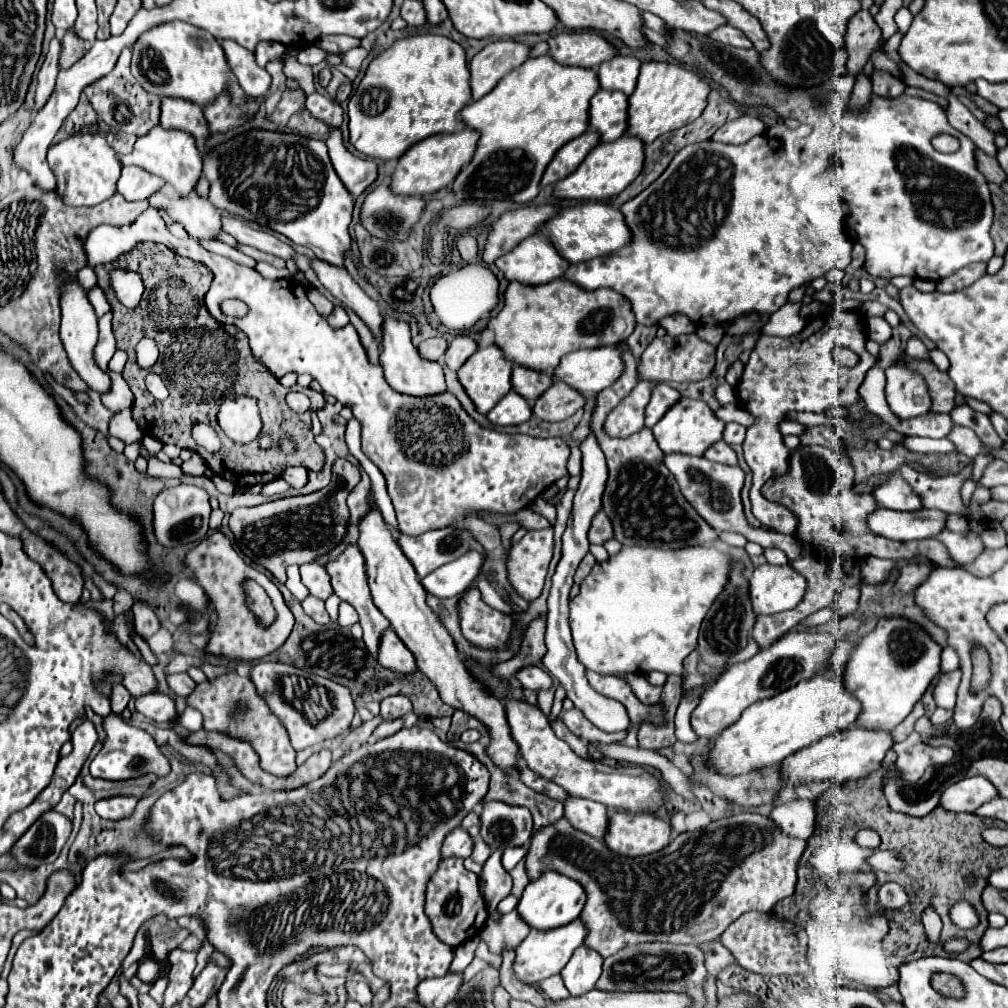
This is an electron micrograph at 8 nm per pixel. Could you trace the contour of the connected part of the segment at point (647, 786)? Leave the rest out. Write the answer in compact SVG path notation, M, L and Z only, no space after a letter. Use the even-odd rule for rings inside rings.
M510 701L506 707L508 713L508 725L512 739L518 745L520 757L528 763L528 767L536 773L540 773L544 779L564 787L572 797L584 797L598 803L604 803L608 807L626 809L626 811L656 811L658 805L664 799L664 793L658 785L658 781L644 771L640 765L630 767L608 767L600 761L588 761L576 755L568 743L556 737L552 731L546 715L530 703Z

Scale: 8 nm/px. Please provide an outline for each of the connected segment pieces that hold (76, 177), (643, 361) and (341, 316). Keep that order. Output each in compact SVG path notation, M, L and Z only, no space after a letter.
M98 133L73 135L56 145L51 145L47 161L58 179L58 193L62 195L64 203L72 207L92 207L108 199L116 191L116 181L122 169L118 153Z
M694 333L680 337L664 335L660 339L654 339L642 353L638 361L638 381L648 381L652 385L658 385L662 381L672 381L672 383L704 381L712 375L714 365L716 365L716 347L698 339Z
M336 305L334 311L332 311L332 315L328 317L328 323L330 323L334 329L340 329L340 327L348 325L348 315L346 315L346 311Z

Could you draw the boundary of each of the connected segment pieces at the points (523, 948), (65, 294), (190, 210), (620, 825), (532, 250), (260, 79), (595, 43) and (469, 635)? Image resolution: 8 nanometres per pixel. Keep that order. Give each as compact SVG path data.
M578 919L568 923L568 925L550 929L550 931L534 931L532 929L528 933L528 937L516 947L516 959L512 965L516 979L522 983L540 983L546 977L560 973L560 969L568 963L572 951L582 945L584 937L586 937L586 927Z
M70 281L68 285L64 285L62 289L62 327L60 327L60 339L64 343L64 349L68 353L68 359L72 363L72 367L78 371L78 375L86 381L86 385L98 393L106 393L110 389L110 379L104 371L100 371L94 361L92 361L92 349L98 341L98 319L94 315L94 309L86 297L86 293L82 291L82 287L78 285L78 281Z
M157 191L148 198L148 202L158 209L166 207L170 211L170 217L182 223L194 239L210 237L210 241L214 241L222 233L220 211L204 197L190 195L182 199L170 199L161 191Z
M618 811L610 817L608 821L608 833L604 833L604 843L608 845L608 849L612 849L614 853L618 855L624 855L624 857L640 857L640 855L648 855L648 853L656 853L660 849L664 849L670 841L670 823L660 819L660 817L654 817L654 815L648 815L648 813L624 813L624 811Z
M530 235L510 253L496 259L496 267L508 281L520 281L534 287L562 277L568 263L558 255L546 237Z
M222 41L228 65L232 69L232 73L236 75L238 83L242 85L242 89L250 95L250 97L264 97L270 89L270 75L266 69L258 67L254 61L254 53L250 53L248 49L240 47L234 41Z
M576 31L576 33L560 33L556 37L548 39L548 55L560 63L560 65L576 65L576 67L584 67L584 69L592 69L598 67L602 61L608 61L614 57L614 49L612 45L600 37L594 31Z
M472 587L458 601L458 617L462 635L480 649L508 649L512 633L512 615L484 603L480 589Z

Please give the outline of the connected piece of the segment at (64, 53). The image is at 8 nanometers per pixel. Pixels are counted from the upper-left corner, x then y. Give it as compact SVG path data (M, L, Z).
M72 29L66 31L66 35L62 37L62 51L60 51L60 69L68 69L72 67L88 49L88 41L80 39L76 33L72 33Z

